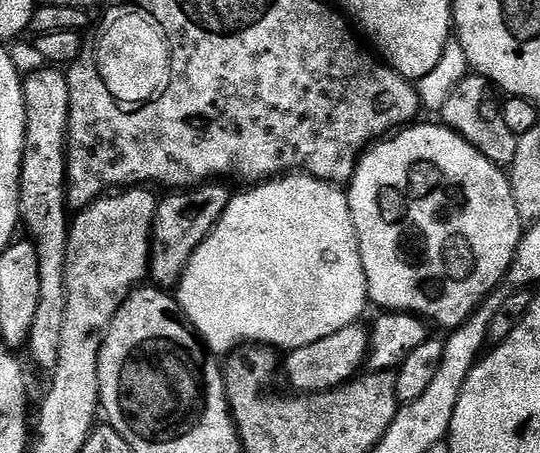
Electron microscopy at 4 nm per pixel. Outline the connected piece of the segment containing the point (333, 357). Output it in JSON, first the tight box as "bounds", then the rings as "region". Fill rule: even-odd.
{"bounds":[284,324,370,396],"region":[[[355,324],[348,328],[340,328],[340,332],[332,332],[332,336],[316,340],[316,344],[304,344],[304,348],[289,351],[284,358],[286,382],[294,389],[291,391],[302,396],[318,394],[323,390],[334,390],[335,387],[355,377],[367,361],[369,348],[370,332],[365,325],[362,327],[362,324]]]}

